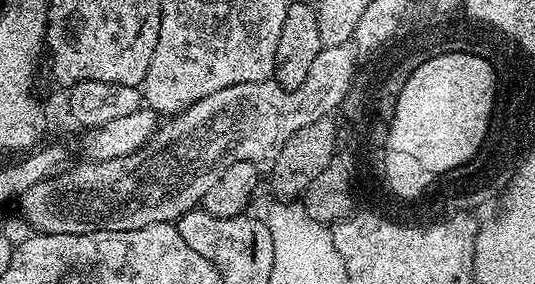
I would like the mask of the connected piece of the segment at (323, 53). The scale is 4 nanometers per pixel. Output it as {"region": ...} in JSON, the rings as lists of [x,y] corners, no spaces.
{"region":[[[321,47],[318,57],[314,57],[314,65],[310,65],[310,73],[306,73],[306,79],[293,90],[287,90],[277,84],[275,81],[266,83],[243,83],[242,85],[230,85],[226,89],[218,89],[218,93],[210,93],[206,97],[202,97],[197,103],[191,103],[185,111],[181,111],[171,121],[159,128],[156,134],[148,140],[145,147],[139,151],[130,153],[126,157],[118,157],[117,159],[107,159],[101,163],[91,161],[80,161],[77,167],[69,166],[67,169],[61,170],[59,173],[52,175],[49,179],[38,181],[36,185],[26,189],[26,193],[20,196],[18,200],[18,208],[24,214],[26,222],[32,226],[31,230],[36,233],[45,235],[81,235],[86,230],[84,223],[84,215],[88,218],[87,226],[97,231],[133,231],[134,229],[142,229],[146,225],[154,225],[155,223],[175,223],[177,219],[181,219],[188,211],[195,211],[201,206],[206,193],[210,193],[210,189],[218,181],[218,177],[222,177],[222,173],[226,169],[230,169],[230,165],[234,165],[234,161],[250,161],[257,165],[263,164],[263,159],[273,161],[279,157],[283,146],[286,145],[285,140],[293,131],[293,128],[300,127],[301,124],[308,123],[308,120],[316,119],[317,116],[328,111],[329,107],[340,100],[341,95],[344,95],[344,90],[348,85],[348,78],[352,75],[352,51],[348,48],[336,48],[330,51],[327,47]]]}

